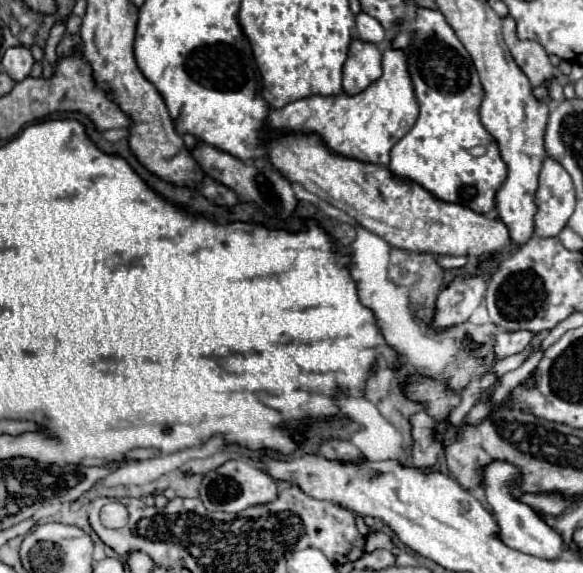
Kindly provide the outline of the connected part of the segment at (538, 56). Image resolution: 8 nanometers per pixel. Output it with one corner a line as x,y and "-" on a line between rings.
511,16
503,18
503,38
517,66
523,70
523,74
529,78
533,86
539,86
543,80
551,80
555,76
557,68
549,62
543,46
539,46
539,42
517,38
515,20

